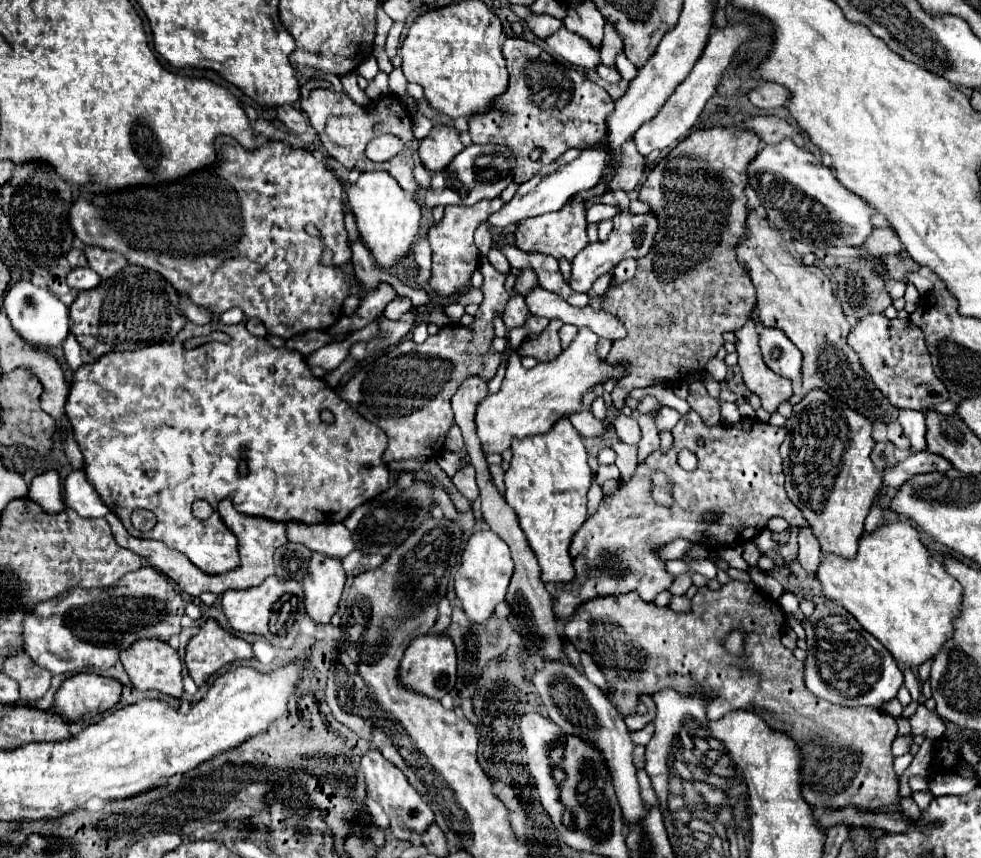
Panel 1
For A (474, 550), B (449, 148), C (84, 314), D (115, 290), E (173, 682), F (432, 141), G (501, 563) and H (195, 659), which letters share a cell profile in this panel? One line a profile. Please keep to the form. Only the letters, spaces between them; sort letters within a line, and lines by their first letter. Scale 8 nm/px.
A G
B F
C D
E
H

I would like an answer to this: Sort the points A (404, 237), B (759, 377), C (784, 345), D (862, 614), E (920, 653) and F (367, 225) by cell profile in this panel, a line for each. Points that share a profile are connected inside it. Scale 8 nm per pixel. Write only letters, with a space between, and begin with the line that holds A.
A F
B
C
D E

